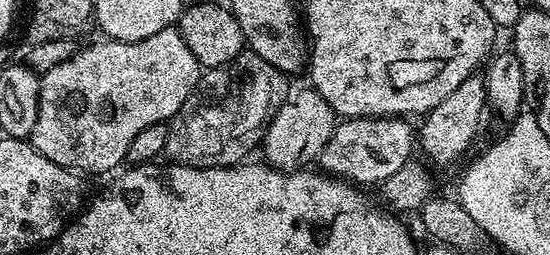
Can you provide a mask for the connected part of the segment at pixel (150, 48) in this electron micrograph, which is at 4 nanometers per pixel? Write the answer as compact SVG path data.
M176 27L160 29L138 41L101 40L83 49L82 46L75 48L70 56L41 74L36 125L28 138L34 149L52 159L52 163L83 174L117 170L123 164L121 161L127 160L132 139L151 125L169 122L176 111L180 111L184 99L194 91L200 76L196 55L188 51L188 43L184 43L182 33Z

